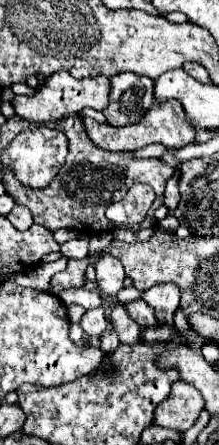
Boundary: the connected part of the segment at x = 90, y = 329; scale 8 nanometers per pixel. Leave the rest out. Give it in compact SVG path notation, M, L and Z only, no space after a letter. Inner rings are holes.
M103 308L99 310L87 310L85 316L81 318L81 328L89 336L101 336L107 328L107 318L103 314Z

